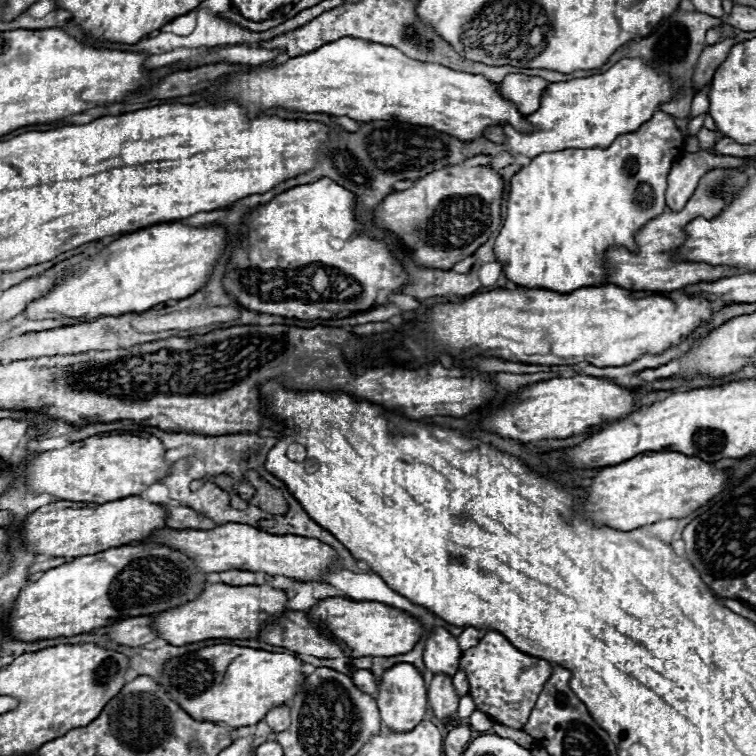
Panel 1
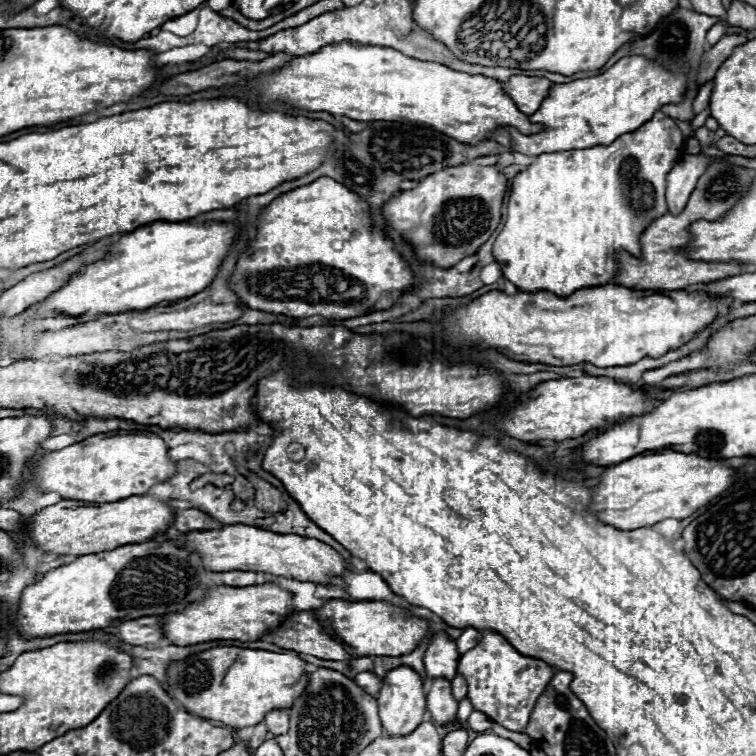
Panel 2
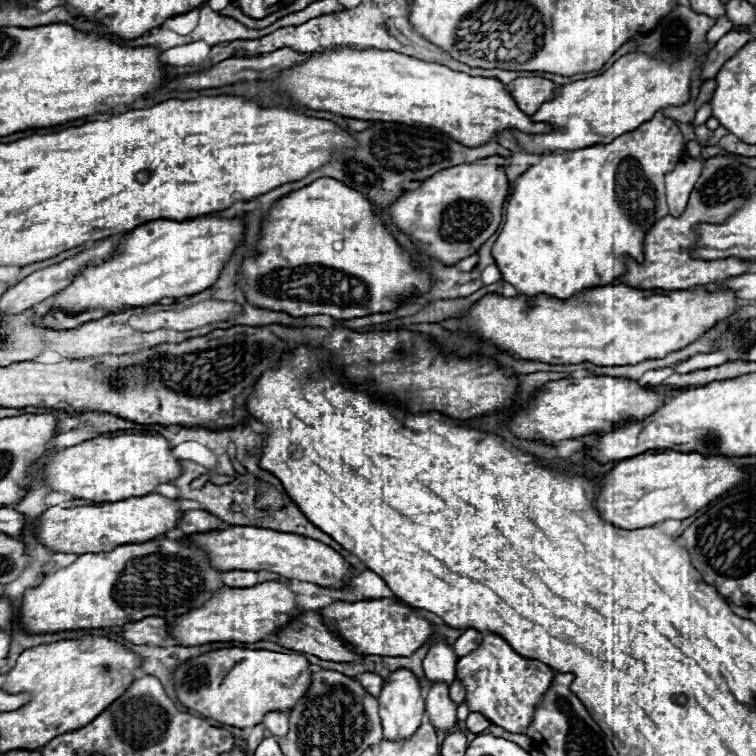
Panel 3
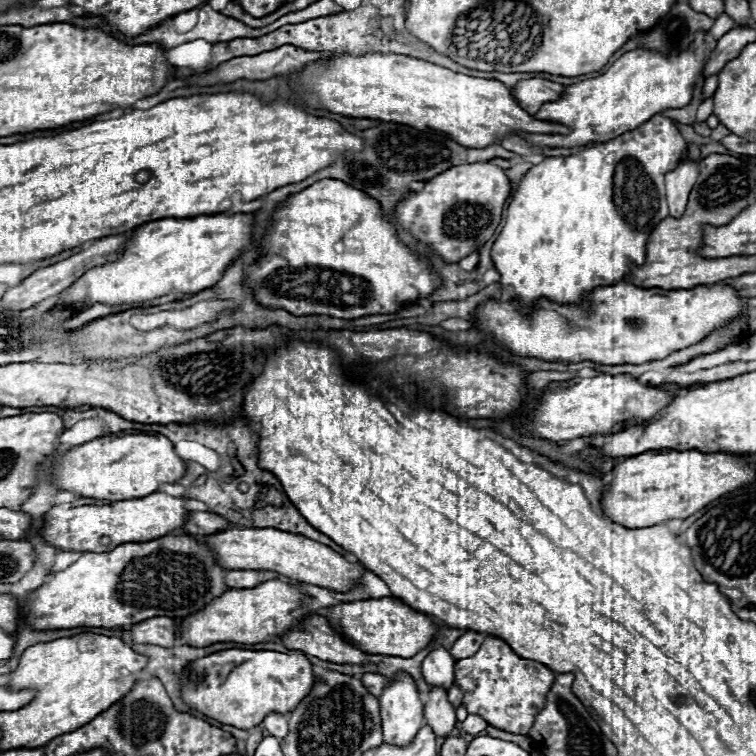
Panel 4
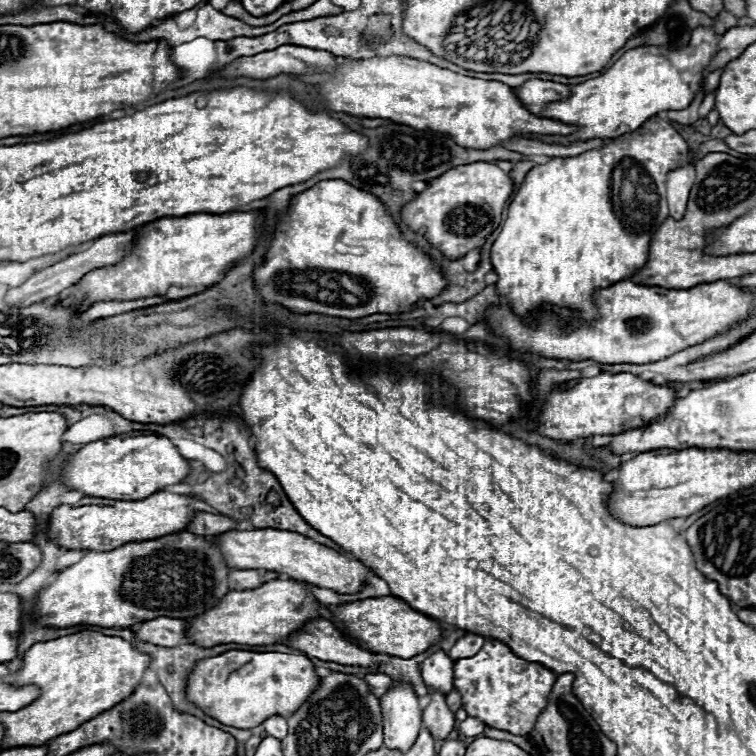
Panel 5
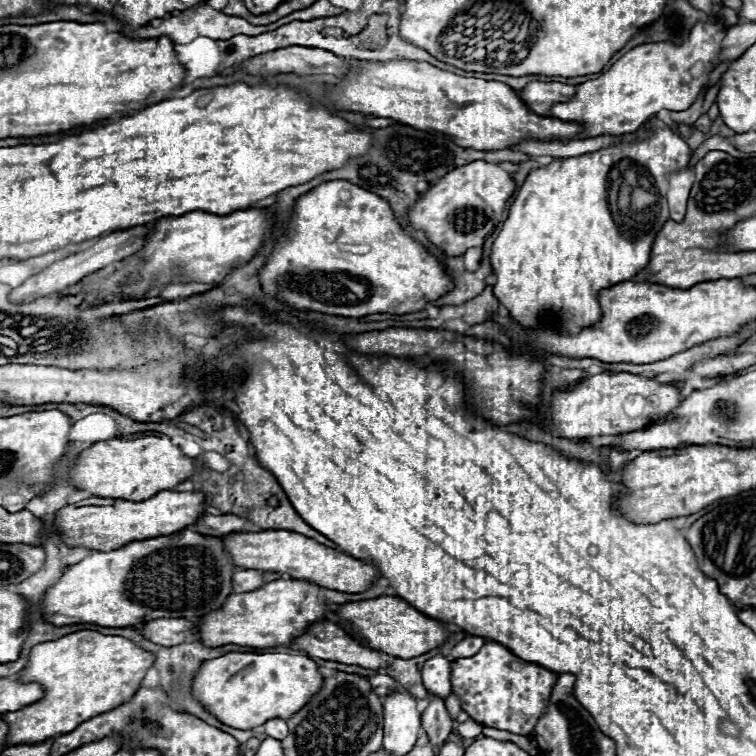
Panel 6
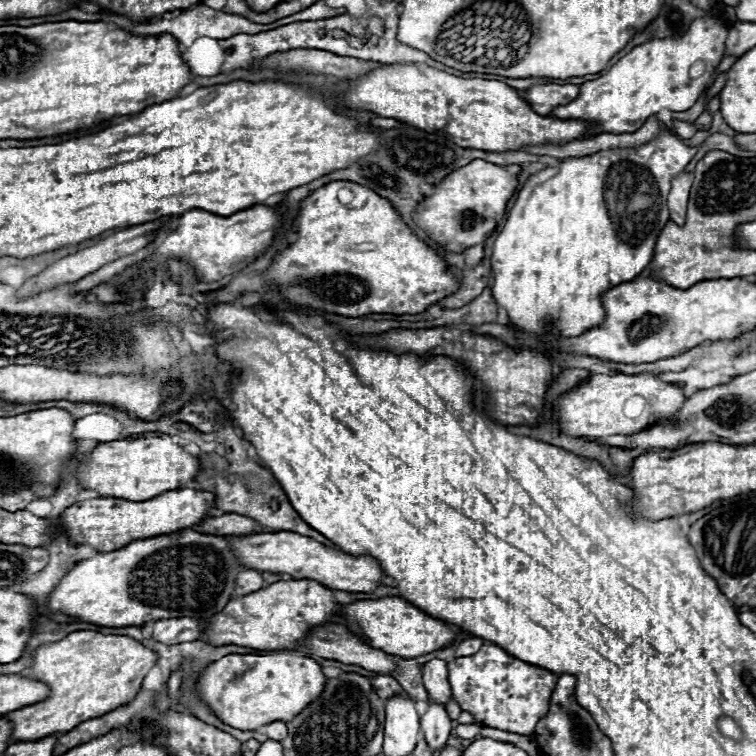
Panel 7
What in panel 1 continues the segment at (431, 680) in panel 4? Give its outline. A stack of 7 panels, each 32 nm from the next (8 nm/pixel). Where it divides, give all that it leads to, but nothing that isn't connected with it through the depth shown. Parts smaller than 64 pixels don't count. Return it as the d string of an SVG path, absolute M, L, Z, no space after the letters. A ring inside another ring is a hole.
M432 628L426 638L424 662L434 674L454 676L458 672L458 664L462 658L462 650L458 648L458 640L446 628Z

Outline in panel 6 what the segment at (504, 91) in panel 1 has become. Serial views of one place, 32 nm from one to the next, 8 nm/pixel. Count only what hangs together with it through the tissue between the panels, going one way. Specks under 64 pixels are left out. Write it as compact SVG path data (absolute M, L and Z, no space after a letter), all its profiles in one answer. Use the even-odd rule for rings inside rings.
M528 82L522 90L518 90L524 104L534 114L546 114L552 104L568 102L574 96L574 86L560 84L560 82Z

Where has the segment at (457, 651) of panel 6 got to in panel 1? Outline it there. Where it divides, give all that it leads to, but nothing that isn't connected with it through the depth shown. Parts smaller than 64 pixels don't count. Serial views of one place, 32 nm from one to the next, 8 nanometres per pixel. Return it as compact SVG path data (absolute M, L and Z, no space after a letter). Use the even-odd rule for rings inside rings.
M474 626L464 628L464 632L458 636L460 650L464 652L464 650L468 650L468 648L476 646L476 644L482 640L482 636L486 636L486 632L488 632L488 628L474 628Z

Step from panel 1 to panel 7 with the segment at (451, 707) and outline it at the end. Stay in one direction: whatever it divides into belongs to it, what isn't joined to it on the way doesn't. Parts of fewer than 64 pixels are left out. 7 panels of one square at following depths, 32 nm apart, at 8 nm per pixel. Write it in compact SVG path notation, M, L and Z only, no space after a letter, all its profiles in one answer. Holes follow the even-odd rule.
M430 702L428 710L420 718L420 728L432 750L442 750L452 730L452 720L446 714L446 708L438 702Z

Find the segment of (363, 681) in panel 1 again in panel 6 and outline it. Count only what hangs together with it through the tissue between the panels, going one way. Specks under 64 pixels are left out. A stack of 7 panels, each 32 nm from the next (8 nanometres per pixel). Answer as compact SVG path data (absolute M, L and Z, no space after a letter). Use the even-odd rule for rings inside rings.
M376 674L376 676L370 676L368 680L370 680L370 686L372 686L372 690L374 690L376 696L384 696L384 694L388 694L388 692L392 692L392 690L396 690L400 686L388 674Z

